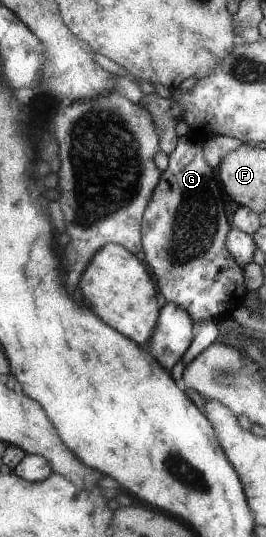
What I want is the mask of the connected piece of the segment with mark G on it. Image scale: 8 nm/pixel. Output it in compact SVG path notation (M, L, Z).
M194 136L179 137L168 159L169 166L144 213L142 260L156 279L165 300L184 307L192 315L197 327L201 321L211 318L218 321L228 310L243 306L249 291L245 287L243 266L237 263L227 247L228 235L233 228L225 213L228 196L221 186L217 169L209 163L203 140Z

